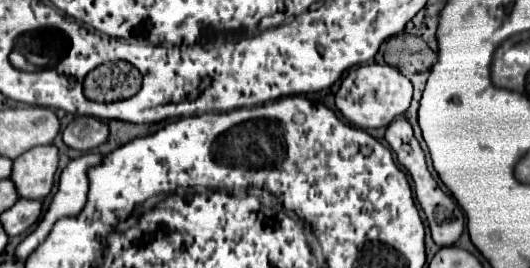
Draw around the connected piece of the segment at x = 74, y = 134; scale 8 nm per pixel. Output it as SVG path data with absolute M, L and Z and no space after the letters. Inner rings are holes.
M77 116L65 130L63 130L63 142L65 146L73 150L93 150L101 142L105 142L109 136L107 124L103 124L97 118L91 116Z

